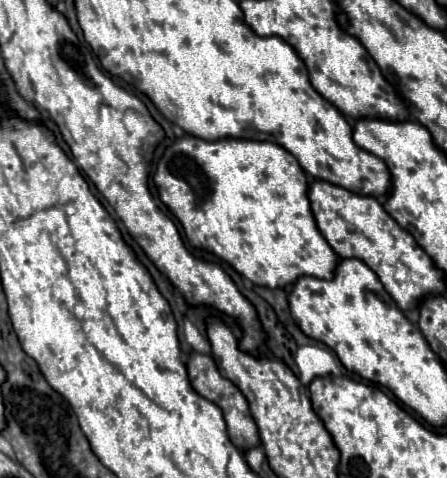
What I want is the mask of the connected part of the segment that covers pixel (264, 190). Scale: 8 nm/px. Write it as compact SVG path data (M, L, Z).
M182 136L164 148L156 166L154 184L162 204L180 220L190 244L220 256L250 282L266 288L282 288L300 276L326 280L334 276L338 256L316 228L308 202L308 176L298 160L282 146L242 138L206 142L196 136Z

